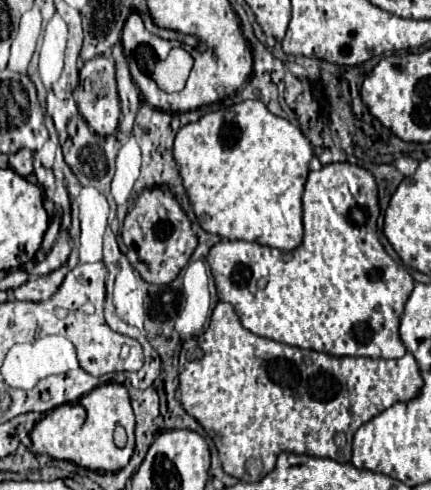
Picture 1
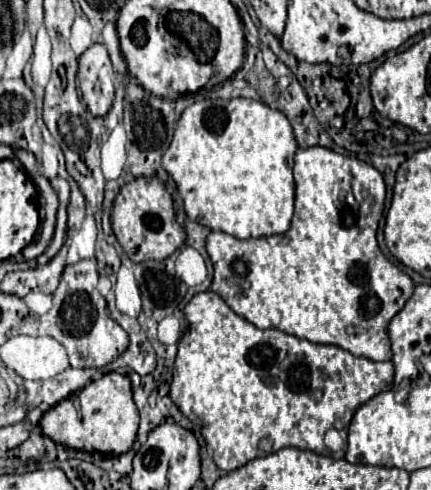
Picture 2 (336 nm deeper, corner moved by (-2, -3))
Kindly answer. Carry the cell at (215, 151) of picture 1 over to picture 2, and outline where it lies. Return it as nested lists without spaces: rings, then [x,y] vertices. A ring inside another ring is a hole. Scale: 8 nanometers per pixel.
[[[250,98],[200,100],[188,106],[176,126],[174,138],[162,156],[162,168],[172,176],[178,194],[184,200],[186,214],[192,222],[210,230],[226,232],[234,238],[260,238],[286,234],[294,216],[294,154],[298,142],[288,118],[280,110],[272,110],[264,102]]]

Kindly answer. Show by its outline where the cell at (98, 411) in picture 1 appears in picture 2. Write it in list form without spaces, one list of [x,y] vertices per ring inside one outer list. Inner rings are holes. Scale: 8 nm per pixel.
[[[108,372],[102,378],[92,380],[84,390],[52,406],[40,420],[42,432],[48,438],[52,438],[56,444],[74,450],[114,454],[114,456],[126,454],[132,448],[138,424],[140,424],[140,414],[132,400],[130,378],[118,372]]]

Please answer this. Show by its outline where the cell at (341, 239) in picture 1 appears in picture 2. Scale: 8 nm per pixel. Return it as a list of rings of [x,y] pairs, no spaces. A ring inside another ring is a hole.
[[[312,146],[306,150],[298,150],[296,158],[294,158],[294,180],[296,180],[296,212],[292,218],[292,226],[286,234],[282,236],[264,236],[264,238],[248,238],[248,240],[238,240],[230,234],[224,232],[210,232],[208,240],[206,240],[206,252],[214,264],[214,278],[212,278],[212,292],[220,294],[224,298],[224,302],[242,318],[246,318],[248,322],[252,322],[256,328],[278,328],[286,334],[304,338],[308,342],[314,344],[332,344],[338,346],[342,350],[348,350],[354,356],[362,356],[374,362],[384,362],[392,358],[392,348],[390,348],[390,338],[388,338],[388,324],[390,320],[404,308],[406,300],[412,296],[414,292],[414,282],[412,278],[402,272],[398,266],[394,266],[378,248],[376,242],[376,222],[378,216],[382,214],[382,202],[386,196],[386,188],[384,188],[384,180],[382,174],[378,174],[372,166],[364,164],[364,162],[356,162],[348,156],[342,156],[338,152],[332,152],[328,148],[322,146]]]

